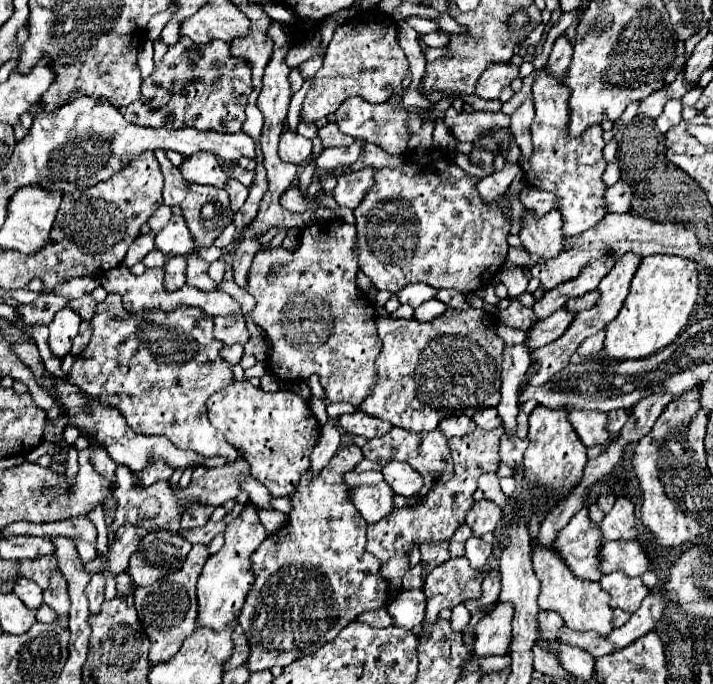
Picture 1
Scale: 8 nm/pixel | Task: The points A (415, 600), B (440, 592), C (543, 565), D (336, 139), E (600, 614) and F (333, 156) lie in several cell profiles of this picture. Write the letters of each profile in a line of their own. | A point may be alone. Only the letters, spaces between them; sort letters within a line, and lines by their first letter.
A
B
C E
D
F

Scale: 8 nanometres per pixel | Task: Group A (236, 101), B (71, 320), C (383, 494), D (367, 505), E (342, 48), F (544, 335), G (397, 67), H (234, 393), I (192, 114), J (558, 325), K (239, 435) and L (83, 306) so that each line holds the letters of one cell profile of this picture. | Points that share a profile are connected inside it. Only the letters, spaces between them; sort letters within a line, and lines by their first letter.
A I
B
C D
E G
F J
H K
L

